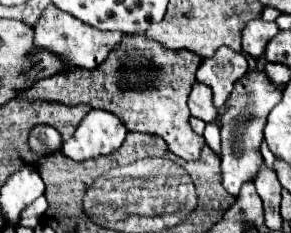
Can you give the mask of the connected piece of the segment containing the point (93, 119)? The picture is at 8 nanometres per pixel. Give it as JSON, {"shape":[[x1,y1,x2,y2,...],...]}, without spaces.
{"shape":[[93,110,79,124,71,140,63,144,61,152,77,161,99,158,115,152,127,136,125,126,117,116,105,110]]}

